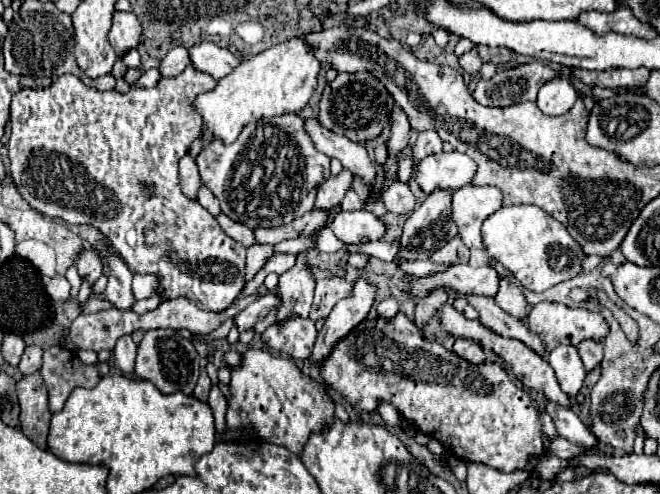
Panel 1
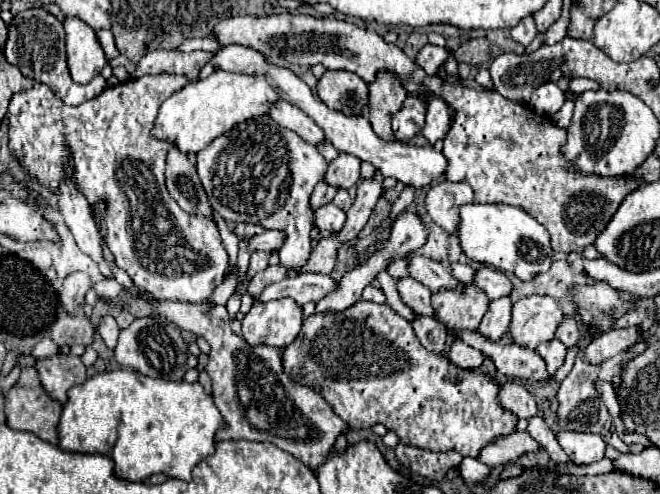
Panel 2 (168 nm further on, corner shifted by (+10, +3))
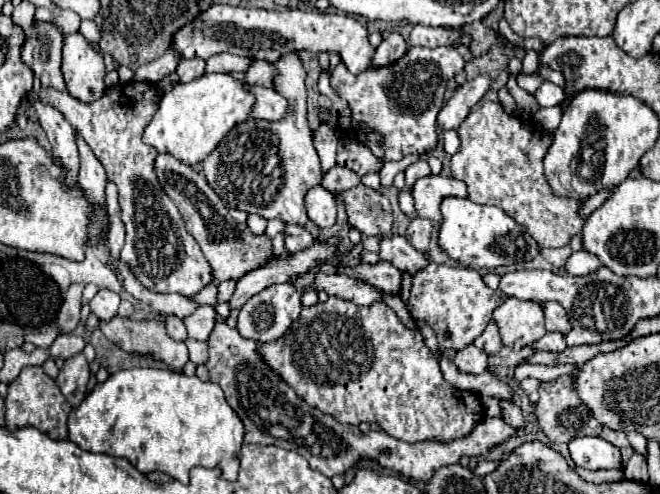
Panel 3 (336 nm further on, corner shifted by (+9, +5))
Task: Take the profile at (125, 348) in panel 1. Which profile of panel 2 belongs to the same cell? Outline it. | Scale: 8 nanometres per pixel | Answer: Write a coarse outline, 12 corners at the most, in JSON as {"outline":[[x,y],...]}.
{"outline":[[105,315],[97,331],[109,349],[117,345],[119,327]]}

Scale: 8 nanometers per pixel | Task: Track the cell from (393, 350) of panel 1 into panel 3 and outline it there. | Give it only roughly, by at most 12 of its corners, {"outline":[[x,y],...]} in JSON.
{"outline":[[328,297],[260,355],[308,405],[450,443],[486,417],[386,303]]}

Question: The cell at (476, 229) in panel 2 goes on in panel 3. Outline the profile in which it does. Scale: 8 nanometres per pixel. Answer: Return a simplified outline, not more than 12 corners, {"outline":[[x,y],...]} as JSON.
{"outline":[[446,197],[440,247],[472,269],[524,265],[534,237],[500,207]]}

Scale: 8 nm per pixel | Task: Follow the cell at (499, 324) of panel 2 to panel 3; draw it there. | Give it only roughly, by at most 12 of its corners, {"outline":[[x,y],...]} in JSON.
{"outline":[[486,325],[474,345],[488,355],[498,353],[502,347],[498,325]]}

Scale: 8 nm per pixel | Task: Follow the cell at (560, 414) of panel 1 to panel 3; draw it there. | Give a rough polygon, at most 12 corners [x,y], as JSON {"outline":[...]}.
{"outline":[[598,437],[568,443],[584,469],[618,469],[620,449]]}

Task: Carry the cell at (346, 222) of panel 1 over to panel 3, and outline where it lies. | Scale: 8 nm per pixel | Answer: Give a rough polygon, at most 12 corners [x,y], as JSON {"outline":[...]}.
{"outline":[[316,185],[306,193],[308,217],[318,227],[336,223],[336,201]]}

